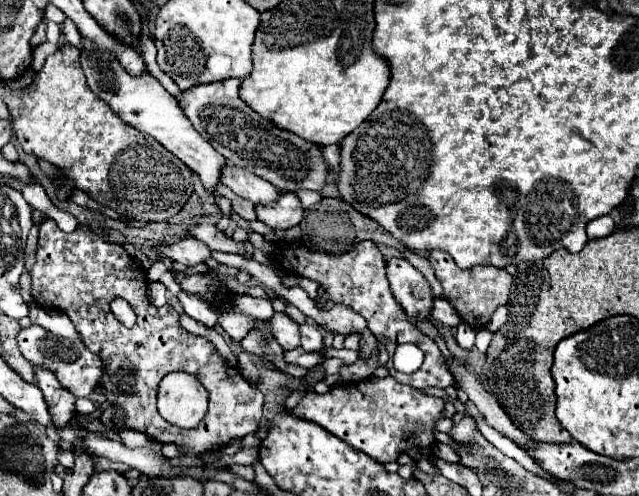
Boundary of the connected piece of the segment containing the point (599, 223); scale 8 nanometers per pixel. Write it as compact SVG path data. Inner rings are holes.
M602 216L602 218L594 218L586 224L586 232L588 238L602 238L608 236L612 230L616 228L616 222L612 216Z

